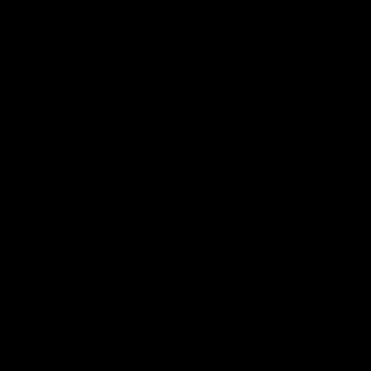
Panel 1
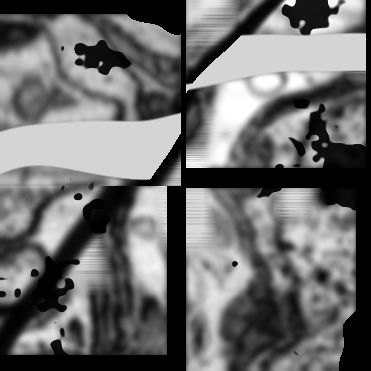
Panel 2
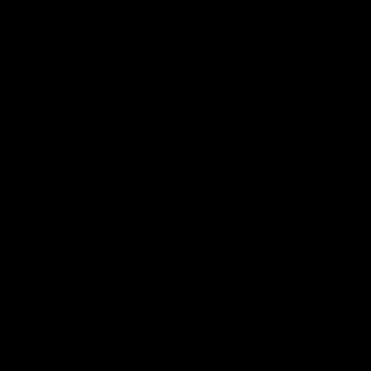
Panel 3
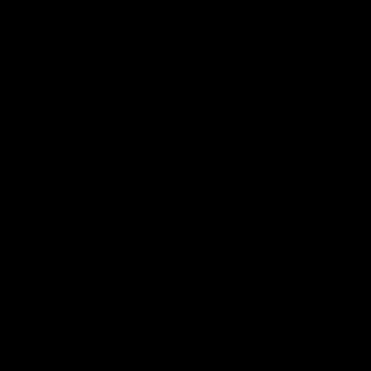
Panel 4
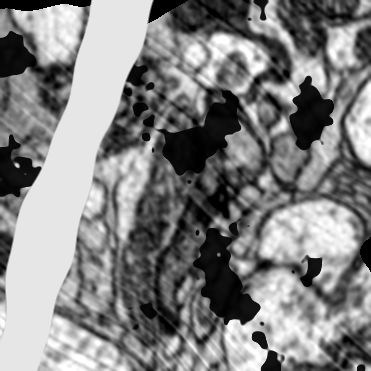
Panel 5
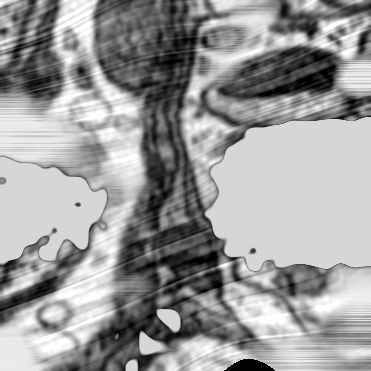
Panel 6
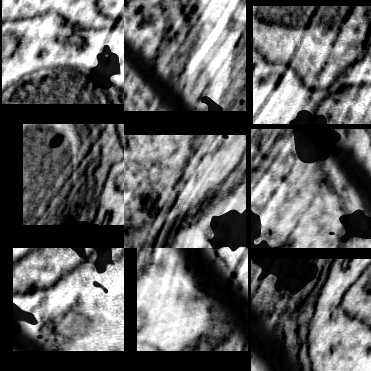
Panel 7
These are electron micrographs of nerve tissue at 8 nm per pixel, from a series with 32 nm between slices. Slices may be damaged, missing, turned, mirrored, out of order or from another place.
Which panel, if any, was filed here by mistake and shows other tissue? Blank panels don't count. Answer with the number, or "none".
5

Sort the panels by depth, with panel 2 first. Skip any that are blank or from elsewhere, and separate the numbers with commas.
2, 6, 7

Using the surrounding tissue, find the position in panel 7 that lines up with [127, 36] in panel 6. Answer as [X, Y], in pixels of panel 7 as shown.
[33, 192]

